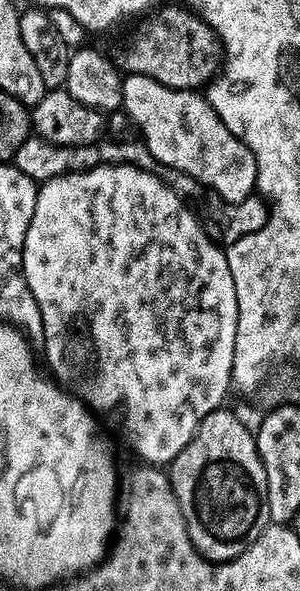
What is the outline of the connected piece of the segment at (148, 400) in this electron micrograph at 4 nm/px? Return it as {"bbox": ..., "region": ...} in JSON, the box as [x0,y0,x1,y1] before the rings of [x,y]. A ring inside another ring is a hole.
{"bbox":[22,161,238,468],"region":[[[127,161],[113,166],[95,166],[89,170],[54,176],[39,183],[34,204],[34,216],[30,216],[30,228],[26,228],[26,240],[22,248],[22,268],[34,300],[38,300],[38,312],[42,312],[44,333],[43,361],[51,377],[65,390],[71,392],[93,411],[120,409],[124,413],[124,434],[137,454],[139,461],[157,468],[167,467],[190,444],[198,424],[210,416],[210,412],[225,405],[224,397],[233,389],[234,340],[238,332],[238,292],[234,292],[234,276],[230,276],[230,264],[225,247],[215,242],[200,223],[189,203],[176,193],[175,185],[163,182],[156,174],[140,166],[128,166]]]}

